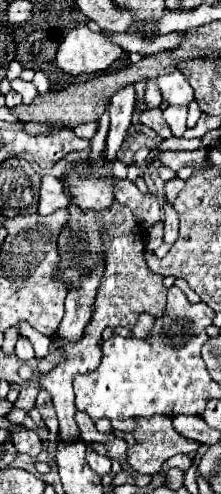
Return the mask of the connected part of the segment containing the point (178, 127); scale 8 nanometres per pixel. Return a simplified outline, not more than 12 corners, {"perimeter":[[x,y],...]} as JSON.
{"perimeter":[[186,107],[164,109],[164,119],[174,137],[186,131]]}

